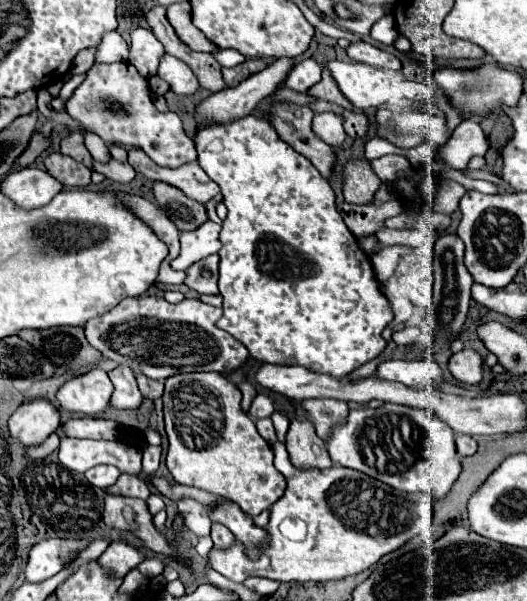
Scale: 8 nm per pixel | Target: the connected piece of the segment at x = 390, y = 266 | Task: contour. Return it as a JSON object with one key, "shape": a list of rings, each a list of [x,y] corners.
{"shape":[[[396,244],[396,246],[384,246],[380,252],[372,254],[372,256],[370,256],[370,262],[372,262],[372,266],[374,266],[376,278],[378,278],[380,282],[386,282],[386,280],[394,274],[398,262],[400,262],[404,256],[412,254],[412,252],[414,252],[414,248],[410,248],[410,246],[398,246],[398,244]]]}

